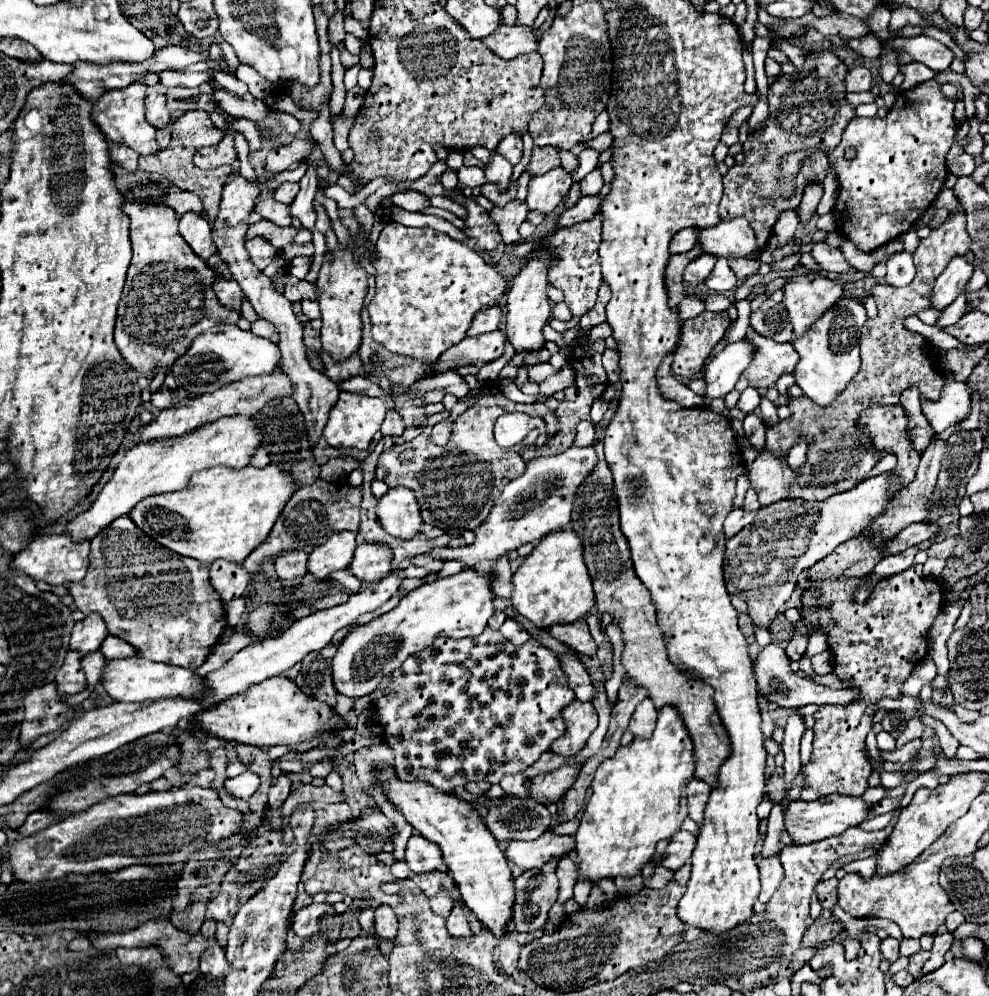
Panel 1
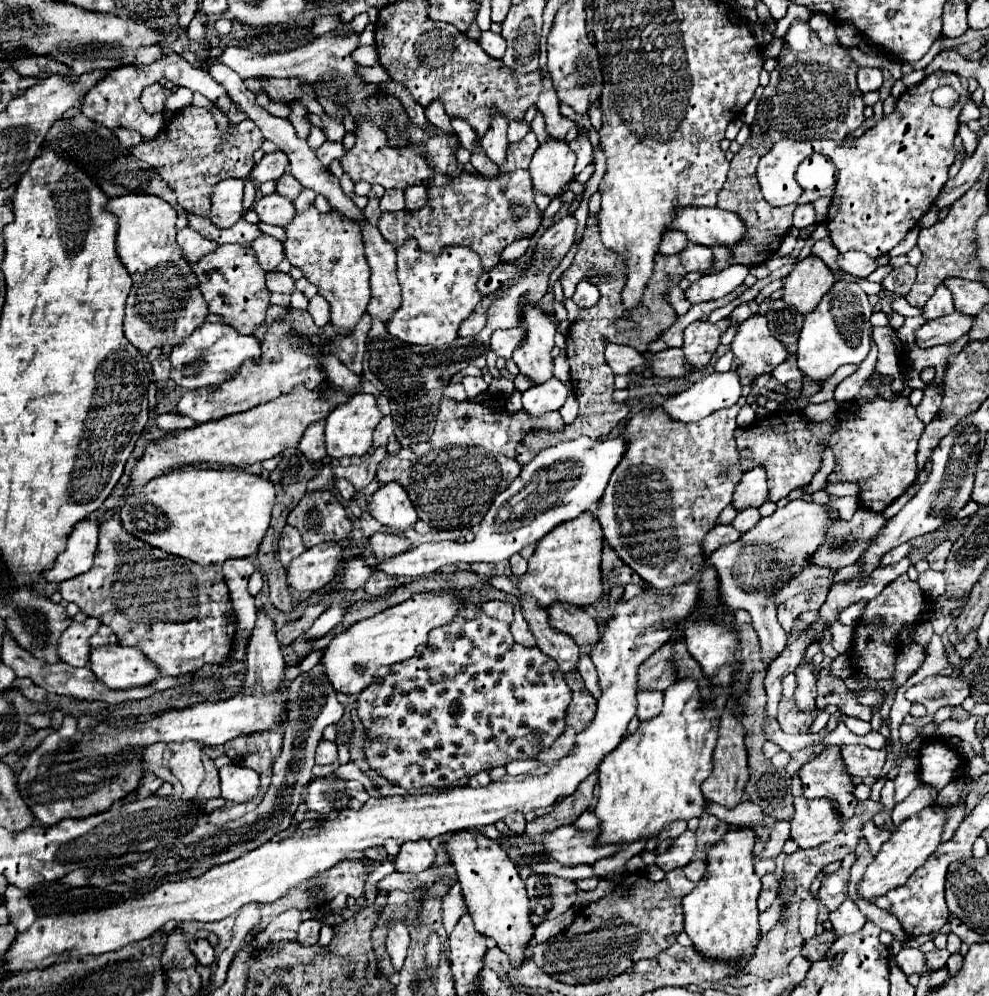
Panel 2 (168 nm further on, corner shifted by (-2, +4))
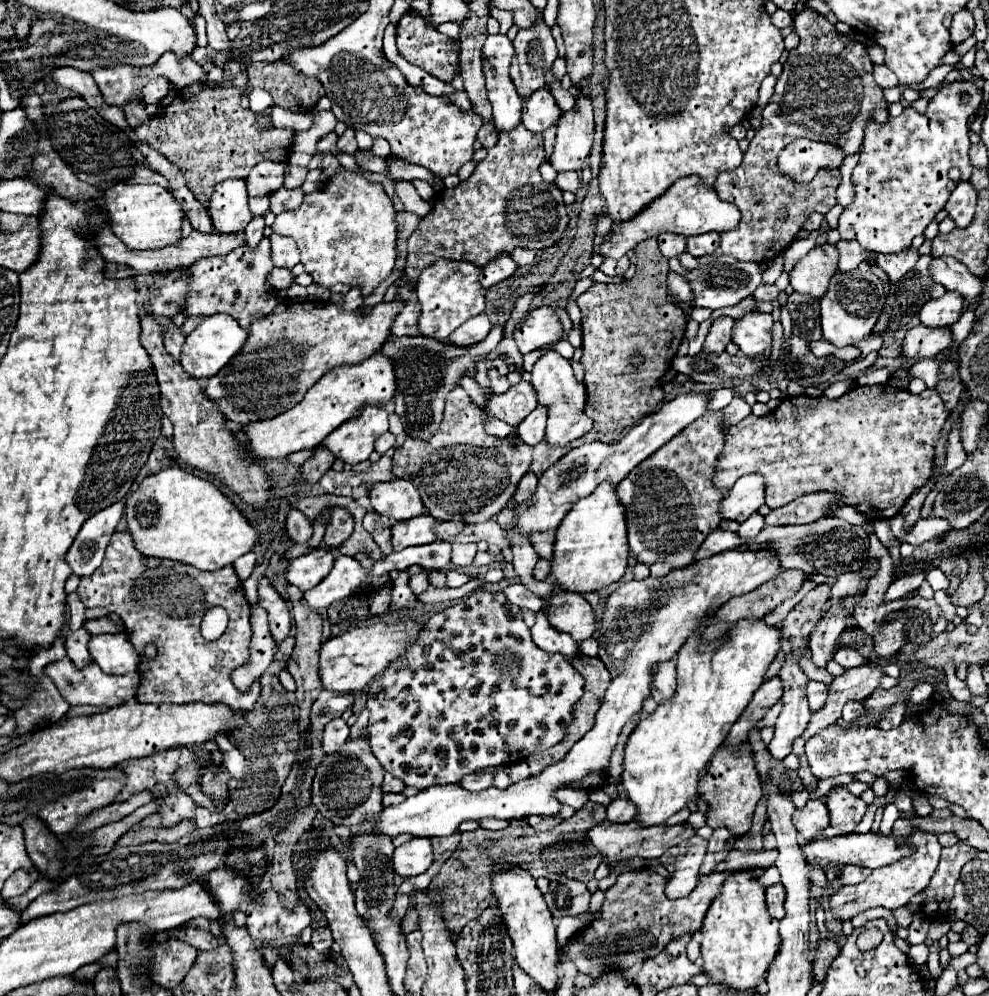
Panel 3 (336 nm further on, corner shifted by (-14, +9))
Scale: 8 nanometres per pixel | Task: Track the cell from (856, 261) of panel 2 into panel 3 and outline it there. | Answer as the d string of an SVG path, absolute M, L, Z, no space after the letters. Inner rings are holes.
M905 248L903 252L897 254L877 254L877 266L881 266L889 274L891 282L897 282L909 270L913 270L917 260L919 260L919 252L915 248Z

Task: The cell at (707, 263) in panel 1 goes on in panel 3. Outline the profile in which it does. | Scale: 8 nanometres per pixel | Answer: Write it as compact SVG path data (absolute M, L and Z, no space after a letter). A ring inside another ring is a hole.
M699 234L695 238L687 238L687 252L695 258L713 254L717 246L719 246L719 234Z

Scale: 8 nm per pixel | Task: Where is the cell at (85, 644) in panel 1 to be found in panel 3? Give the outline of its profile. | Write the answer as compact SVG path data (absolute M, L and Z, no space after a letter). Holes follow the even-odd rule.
M79 628L75 632L71 632L65 640L65 648L67 648L67 656L69 660L75 664L75 668L85 668L91 664L91 656L87 650L87 642L89 642L89 632Z

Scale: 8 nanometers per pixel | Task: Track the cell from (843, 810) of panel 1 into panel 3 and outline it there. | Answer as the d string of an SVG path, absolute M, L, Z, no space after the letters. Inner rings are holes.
M809 800L803 810L795 810L793 826L797 828L797 832L801 836L811 840L817 832L821 832L829 826L827 806L821 800Z

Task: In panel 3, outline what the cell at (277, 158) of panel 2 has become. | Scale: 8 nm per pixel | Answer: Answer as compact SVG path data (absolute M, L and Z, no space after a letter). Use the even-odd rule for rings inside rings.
M259 162L251 168L247 182L247 194L249 196L267 196L283 186L285 176L285 164L277 162Z

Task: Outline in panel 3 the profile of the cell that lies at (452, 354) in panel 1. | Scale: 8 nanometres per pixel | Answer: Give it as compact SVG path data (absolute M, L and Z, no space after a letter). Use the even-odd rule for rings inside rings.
M541 306L533 310L521 328L513 332L521 354L529 354L541 346L557 344L563 338L563 324L553 308Z

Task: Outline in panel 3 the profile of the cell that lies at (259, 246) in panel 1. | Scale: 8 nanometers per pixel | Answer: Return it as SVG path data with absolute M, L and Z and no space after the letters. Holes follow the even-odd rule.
M271 234L271 250L273 250L273 264L279 268L293 268L299 264L299 248L293 238L285 238L279 234Z

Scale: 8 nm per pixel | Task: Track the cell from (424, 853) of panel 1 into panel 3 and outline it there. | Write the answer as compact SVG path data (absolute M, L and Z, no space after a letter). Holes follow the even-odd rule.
M413 838L411 842L395 848L393 868L401 878L411 878L423 874L433 862L431 840L429 838Z

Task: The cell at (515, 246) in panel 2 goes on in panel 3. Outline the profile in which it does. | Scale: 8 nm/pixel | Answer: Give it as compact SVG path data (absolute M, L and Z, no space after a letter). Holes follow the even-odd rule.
M513 250L509 256L513 258L513 262L517 266L529 266L535 260L535 254L537 252L533 252L533 250Z

